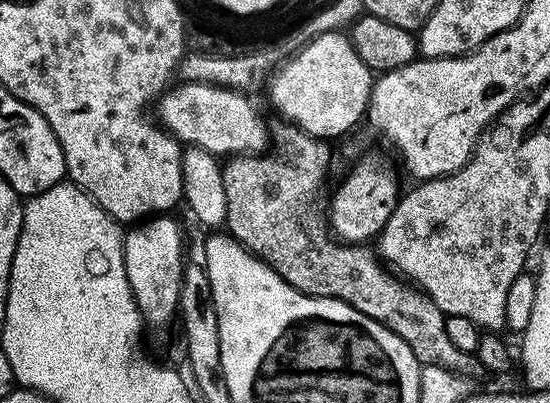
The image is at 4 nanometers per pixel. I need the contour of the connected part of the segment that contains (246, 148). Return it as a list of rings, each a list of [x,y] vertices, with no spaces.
[[[181,82],[170,87],[157,101],[155,116],[160,127],[170,132],[182,145],[202,148],[218,158],[261,154],[270,143],[271,132],[267,124],[265,128],[256,106],[249,100],[252,99],[246,93],[236,92],[234,88]]]

